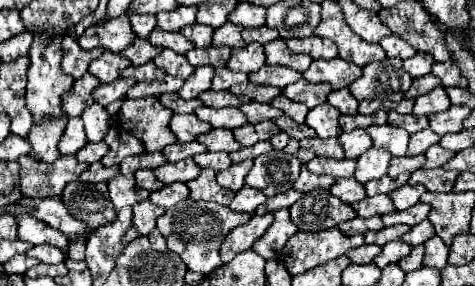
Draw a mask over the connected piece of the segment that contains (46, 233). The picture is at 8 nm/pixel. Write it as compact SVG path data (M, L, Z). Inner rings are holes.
M30 214L18 216L16 220L18 220L18 238L22 238L24 242L30 242L34 246L36 244L52 244L52 246L58 246L64 252L64 256L68 258L68 238L62 232L50 228L48 224L36 220Z

